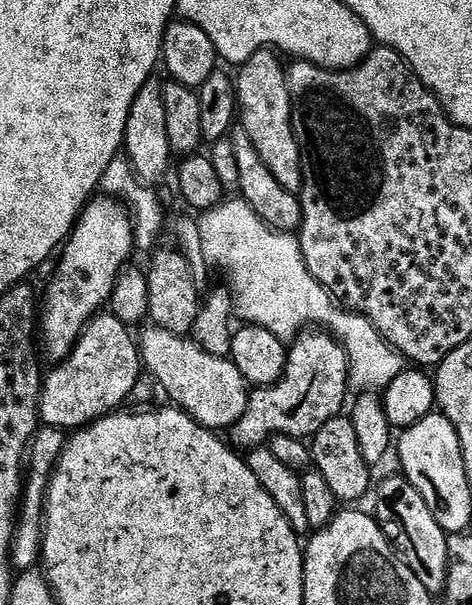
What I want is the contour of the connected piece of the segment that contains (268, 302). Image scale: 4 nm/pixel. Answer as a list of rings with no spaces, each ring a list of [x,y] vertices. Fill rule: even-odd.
[[[233,197],[229,203],[224,201],[205,210],[199,216],[198,224],[200,241],[204,250],[211,258],[213,255],[224,266],[224,271],[228,274],[227,286],[230,288],[235,302],[239,306],[240,303],[244,306],[244,315],[248,318],[245,320],[265,327],[267,331],[285,333],[284,331],[290,330],[295,323],[300,323],[303,319],[314,319],[318,322],[315,324],[323,325],[331,334],[335,335],[345,351],[348,352],[348,385],[352,389],[357,387],[355,390],[360,393],[383,388],[393,376],[402,370],[401,352],[380,334],[380,330],[371,323],[367,315],[356,309],[339,311],[336,308],[337,300],[329,295],[328,290],[310,273],[310,269],[300,252],[299,238],[292,236],[291,239],[288,236],[291,234],[287,230],[269,227],[262,221],[262,217],[258,217],[258,213],[254,213],[254,209],[250,209],[250,205],[239,197]]]

